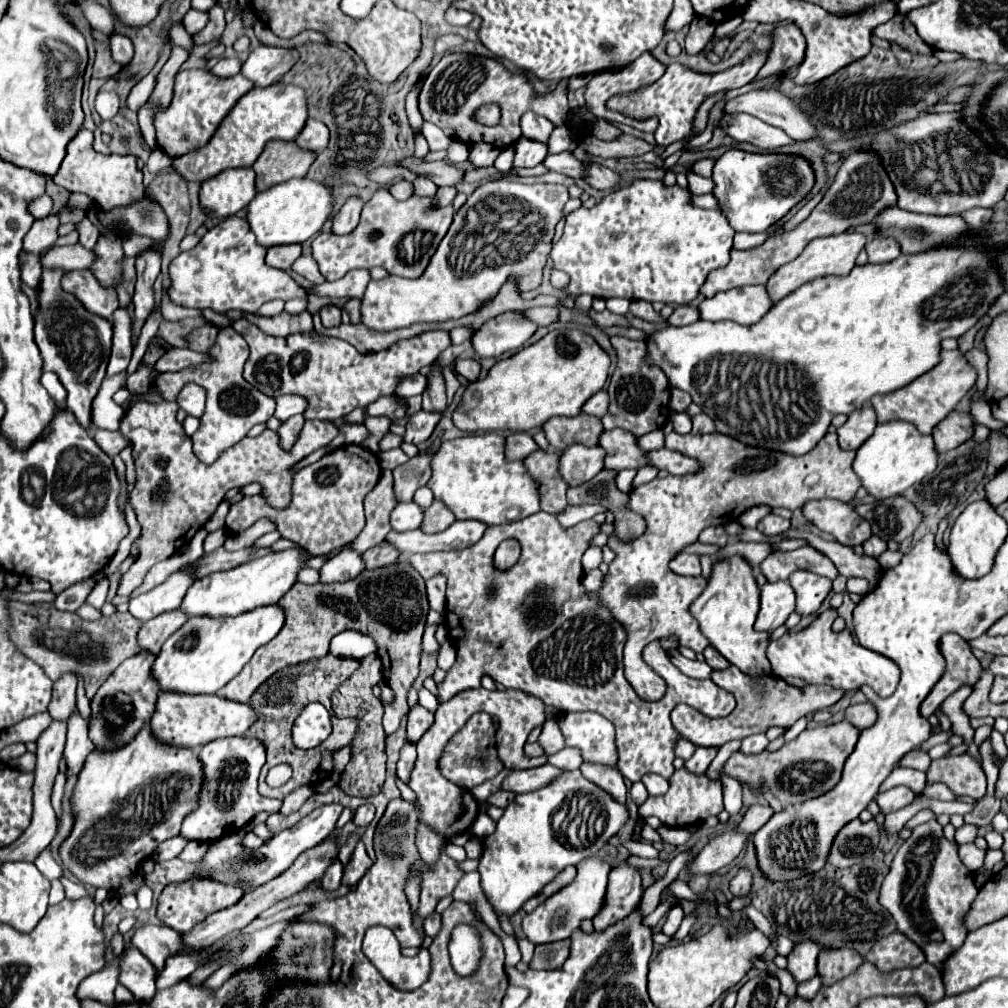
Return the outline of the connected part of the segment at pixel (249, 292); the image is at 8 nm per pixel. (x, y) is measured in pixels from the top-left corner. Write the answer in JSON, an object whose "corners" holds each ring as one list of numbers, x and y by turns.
{"corners":[[230,216,220,224,212,226,192,250,180,252,170,262,168,272,172,284,166,290,166,294,178,306,212,308,220,314,224,314,230,308,256,312,264,302,276,298,308,300,308,292,300,284,296,284,288,272,266,266,264,256,266,248,256,242,248,222,244,218]]}

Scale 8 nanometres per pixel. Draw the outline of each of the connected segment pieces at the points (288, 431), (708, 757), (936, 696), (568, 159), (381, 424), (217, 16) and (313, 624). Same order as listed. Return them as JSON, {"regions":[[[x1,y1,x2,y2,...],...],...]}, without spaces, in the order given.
{"regions":[[[298,414,298,416,290,418,288,422,284,422,284,424,278,428,278,434,280,434,280,438,282,438,282,444,292,446,292,444,296,442,296,436,298,436,302,424,304,424,304,414]],[[696,748,694,756,690,760,686,760,686,768,690,772,696,772,696,774,702,774,708,770,710,762,714,760,714,756,718,754,718,748]],[[956,634,942,636,940,652,946,658,946,672,920,706,920,714,924,718,930,718,942,704,942,700,956,692,958,688,974,686,976,680,980,680,980,672,984,670,982,664,974,658,970,644]],[[562,152,562,154,556,154,556,156,550,156,550,154,548,154,542,164,544,164,548,170,566,174,566,176,570,176,570,178,582,176,582,162,576,160,572,152]],[[368,416,366,422,364,422,364,426,370,430,370,438,364,440,362,446,378,454,378,442,384,436,384,432,388,432,390,420,388,420,388,416]],[[216,4,208,10,208,24,204,26,204,30,192,34,192,48,196,46,202,46,202,44,208,44,212,40,218,40,222,30,224,30,226,22,224,22,224,10]],[[400,562,390,564,388,568,364,570,358,578,348,582,314,586,294,584,288,594,280,598,278,604,280,608,284,608,286,614,284,628,276,634,276,638,256,650,240,676,226,684,218,692,218,696,226,696,228,700,236,702,248,702,254,690,278,670,326,656,330,640,336,634,344,630,356,630,370,636,378,646,384,680,394,692,394,700,384,706,382,724,386,734,396,732,402,716,408,712,406,692,418,676,422,634,426,628,426,614,430,610,424,578,420,578,420,574,410,564]]]}

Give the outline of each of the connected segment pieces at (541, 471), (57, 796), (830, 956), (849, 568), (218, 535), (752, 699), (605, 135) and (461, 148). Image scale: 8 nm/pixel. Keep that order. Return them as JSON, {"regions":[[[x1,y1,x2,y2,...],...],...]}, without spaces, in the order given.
{"regions":[[[538,450,524,460,528,474,540,484,540,506,556,514,566,508,566,482,558,476,558,454]],[[67,769,64,772,59,772,55,777,55,782,52,789,51,803,56,812,56,818,59,822,60,816,62,814,62,798,64,794,64,786,66,783]],[[824,948,818,954,818,974,824,978,824,986,848,976,862,964,862,956,850,948]],[[788,530,786,532,786,538,804,538,808,540,816,550,820,550,822,554,826,554,834,566,838,568,838,572,846,578,850,576,860,576,860,578,866,578,870,582,870,588,868,592,874,592,874,586,878,584,880,576,882,576,882,568,880,564,870,558,870,556,856,556,852,548,848,546,842,546,838,542,826,542,810,532,804,532,804,530]],[[220,528,216,532,210,532,204,540,204,552,214,552,216,548,220,548,224,544,224,540,228,538,228,530]],[[728,666,726,670,714,670,711,679,736,698,736,708,726,718,708,718,686,704,678,704,670,714,672,726,676,728,676,732,696,746,722,746,736,738,742,740,746,736,766,732,770,726,790,728,798,718,802,718,806,714,814,714,822,708,828,708,844,696,844,690,836,690,836,688,828,688,828,686,796,688,776,676,760,676,760,680,754,680,752,676,744,674,736,666]],[[596,120,592,134,596,138,600,138,600,140,616,140,622,134,622,130,612,126,612,124,608,124,608,122,604,122,604,120]],[[452,140,446,152,448,152,448,160,450,162,456,162,458,164,458,162,466,162,468,160,468,148,460,140]]]}

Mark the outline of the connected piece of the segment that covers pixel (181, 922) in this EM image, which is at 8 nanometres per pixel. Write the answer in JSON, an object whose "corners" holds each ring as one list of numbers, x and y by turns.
{"corners":[[186,880,182,884,180,882,168,884,158,898,156,916,162,924,184,934,184,932,190,932,196,924,204,922,208,914,234,906,242,896,244,896,244,890,238,886,228,886,228,884,218,884,218,882,208,882,208,880]]}

